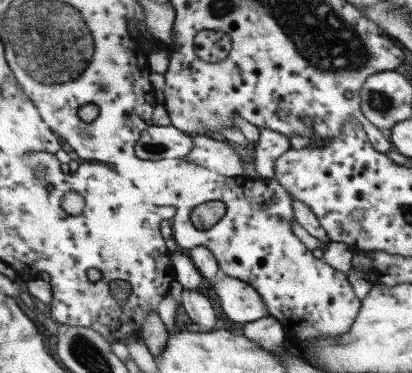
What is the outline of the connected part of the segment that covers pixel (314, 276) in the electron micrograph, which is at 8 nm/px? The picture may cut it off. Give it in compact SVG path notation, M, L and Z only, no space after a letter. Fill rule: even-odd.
M165 158L162 160L136 160L136 162L132 162L134 166L136 166L136 184L148 184L148 188L142 188L142 190L150 190L150 200L154 202L154 204L168 204L168 206L174 206L177 208L177 214L172 219L172 229L174 229L174 238L180 244L182 251L188 251L192 248L197 247L206 247L214 253L216 259L218 259L219 268L229 277L236 277L240 280L246 281L248 284L251 284L259 293L260 296L263 296L263 301L266 303L267 309L269 310L269 314L271 314L271 318L277 319L284 329L286 329L287 339L293 340L299 346L313 346L319 338L324 338L325 336L342 336L343 334L350 333L350 329L353 328L354 322L358 319L359 312L361 311L361 306L363 301L359 300L356 297L356 292L354 292L354 288L352 288L352 284L350 284L348 280L348 275L336 270L336 268L330 266L330 264L326 264L324 260L321 258L319 260L316 259L316 256L312 254L312 250L308 250L306 248L306 244L294 234L294 228L292 228L292 221L294 221L294 204L292 204L292 197L287 192L287 189L280 185L280 181L276 178L265 179L265 178L251 178L250 176L242 175L235 177L226 177L218 172L214 173L207 168L202 166L198 166L197 164L191 163L186 160L186 158ZM208 201L222 201L227 206L227 213L210 229L208 230L198 230L196 226L192 226L192 220L190 220L190 216L192 216L192 209L196 208L196 206L200 206L200 204L204 204Z

